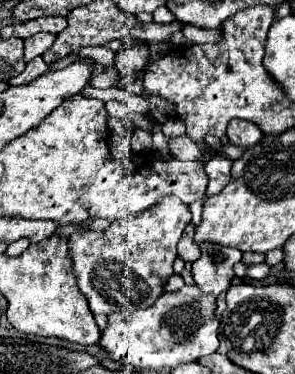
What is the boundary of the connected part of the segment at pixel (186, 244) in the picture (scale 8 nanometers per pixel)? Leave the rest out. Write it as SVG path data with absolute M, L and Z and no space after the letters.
M189 223L183 229L183 237L181 237L179 245L177 245L179 257L183 257L185 261L195 261L199 257L199 247L193 243L193 233L195 233L195 227Z

